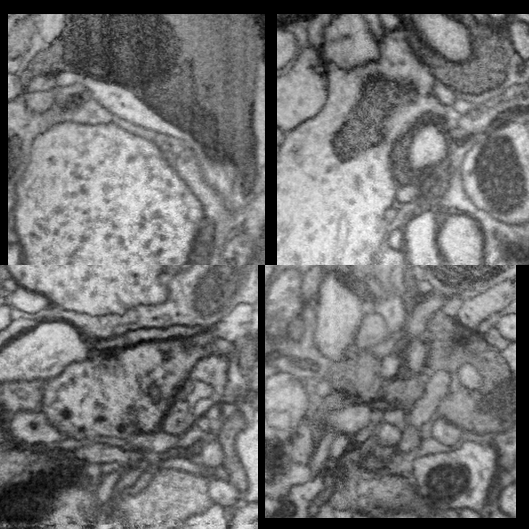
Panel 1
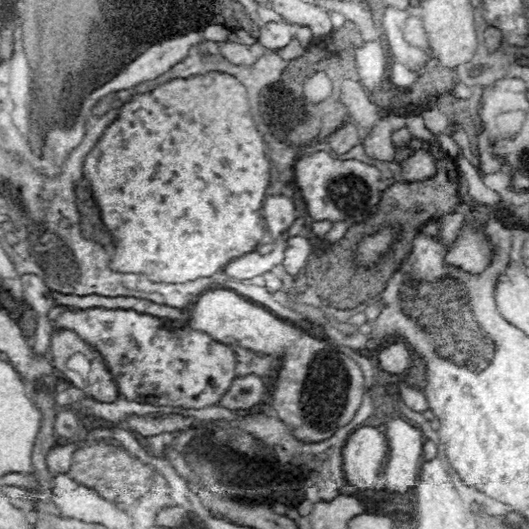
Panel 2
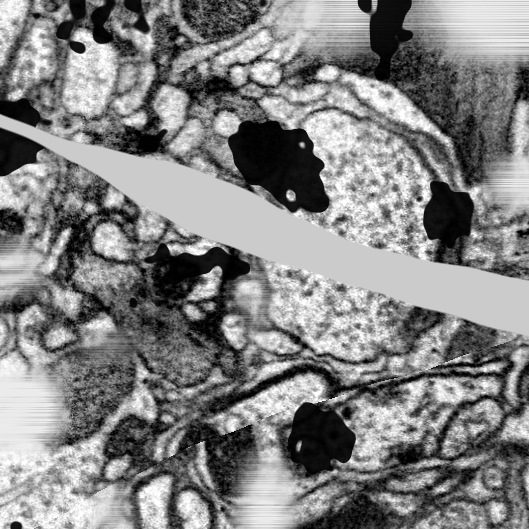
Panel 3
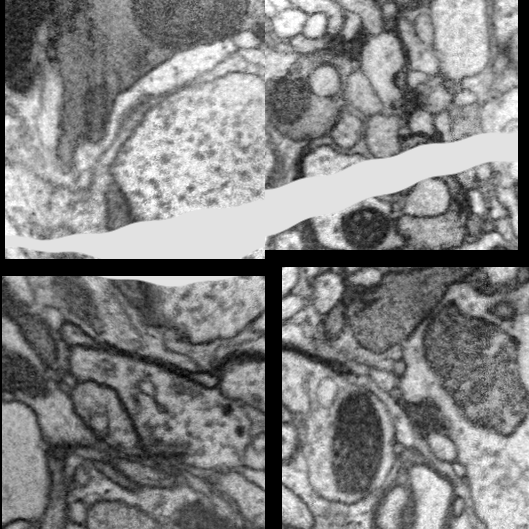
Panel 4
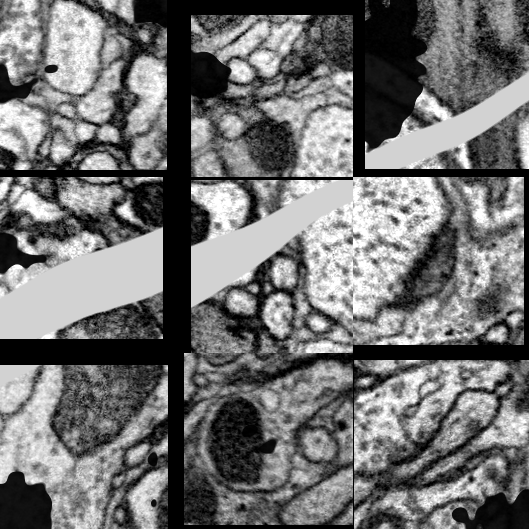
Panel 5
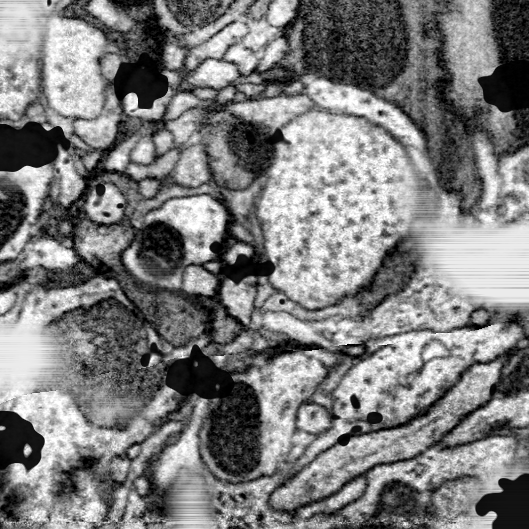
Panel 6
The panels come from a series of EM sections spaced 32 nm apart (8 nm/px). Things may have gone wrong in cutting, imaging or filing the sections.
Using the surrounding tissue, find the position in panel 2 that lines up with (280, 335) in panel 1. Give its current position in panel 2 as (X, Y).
(507, 39)

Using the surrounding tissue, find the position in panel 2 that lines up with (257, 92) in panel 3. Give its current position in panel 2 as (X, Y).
(287, 53)

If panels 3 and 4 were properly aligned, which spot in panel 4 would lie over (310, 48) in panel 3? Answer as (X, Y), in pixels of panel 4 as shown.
(263, 11)

